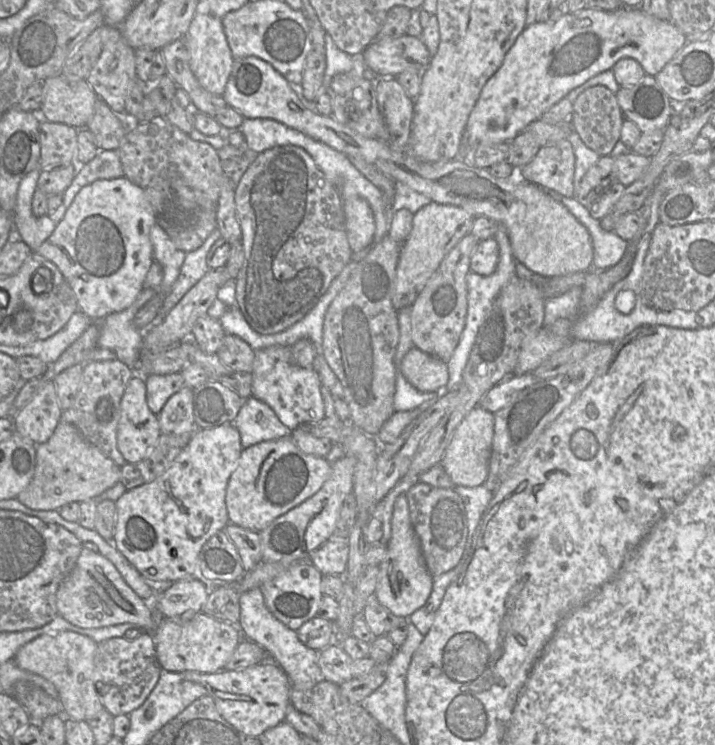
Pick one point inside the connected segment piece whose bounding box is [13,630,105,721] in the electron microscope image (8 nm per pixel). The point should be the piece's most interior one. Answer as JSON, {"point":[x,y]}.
{"point":[66,658]}

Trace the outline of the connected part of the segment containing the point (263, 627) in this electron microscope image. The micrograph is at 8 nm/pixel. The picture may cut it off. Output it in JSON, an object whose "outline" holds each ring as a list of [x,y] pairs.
{"outline":[[[261,588],[240,593],[240,620],[238,627],[244,638],[261,645],[268,655],[287,673],[293,688],[308,690],[325,680],[319,666],[320,651],[309,648],[301,642],[295,630],[286,626],[268,609]]]}

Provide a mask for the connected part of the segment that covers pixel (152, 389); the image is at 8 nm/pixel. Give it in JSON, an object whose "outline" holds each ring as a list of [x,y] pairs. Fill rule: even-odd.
{"outline":[[[181,373],[146,376],[146,399],[150,410],[158,415],[167,401],[185,385]]]}

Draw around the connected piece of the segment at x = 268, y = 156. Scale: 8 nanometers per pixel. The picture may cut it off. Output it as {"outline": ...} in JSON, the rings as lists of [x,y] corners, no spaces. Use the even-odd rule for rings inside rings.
{"outline":[[[276,146],[257,153],[235,186],[235,205],[242,232],[244,261],[234,279],[236,305],[258,333],[280,333],[305,317],[332,281],[351,261],[342,197],[303,148]]]}

